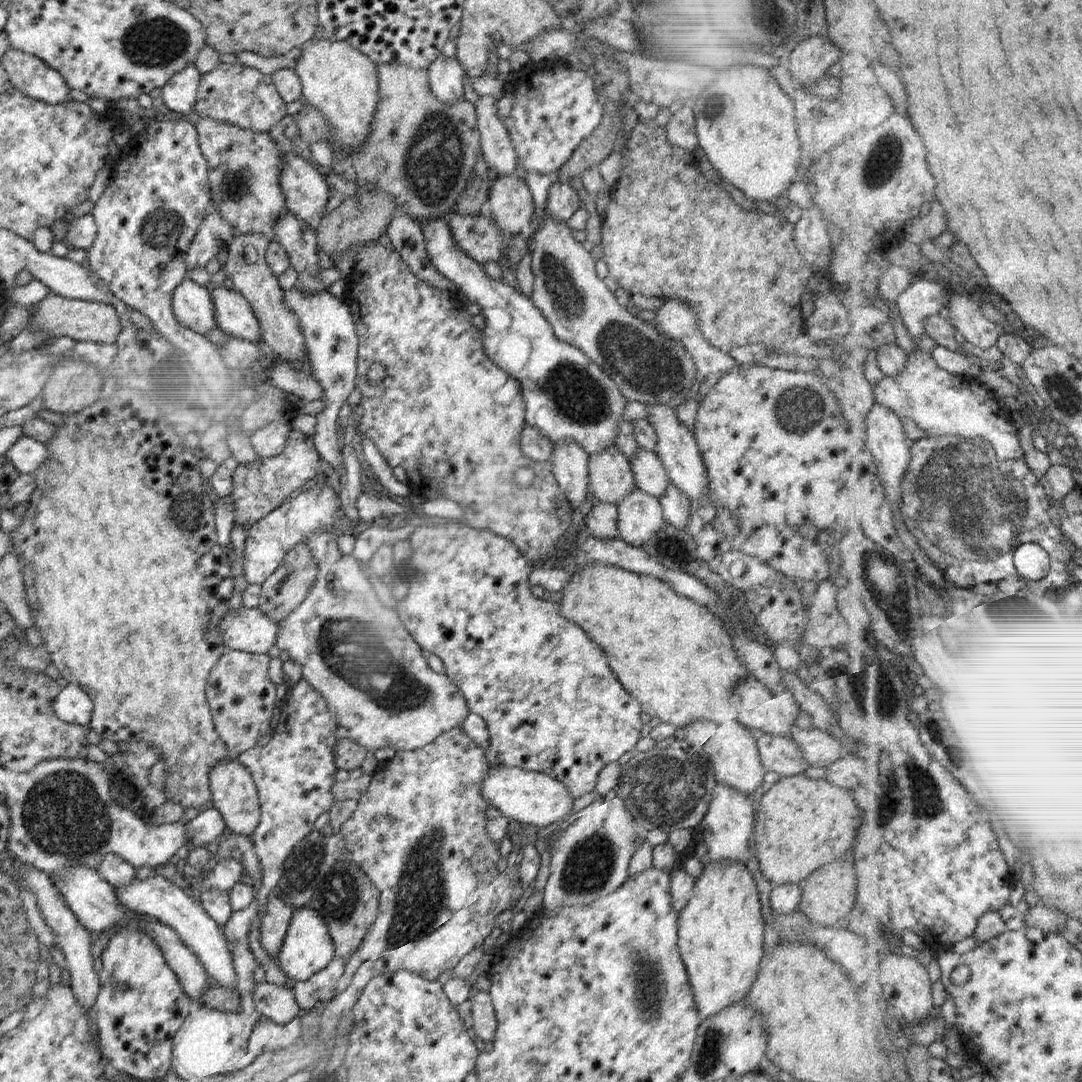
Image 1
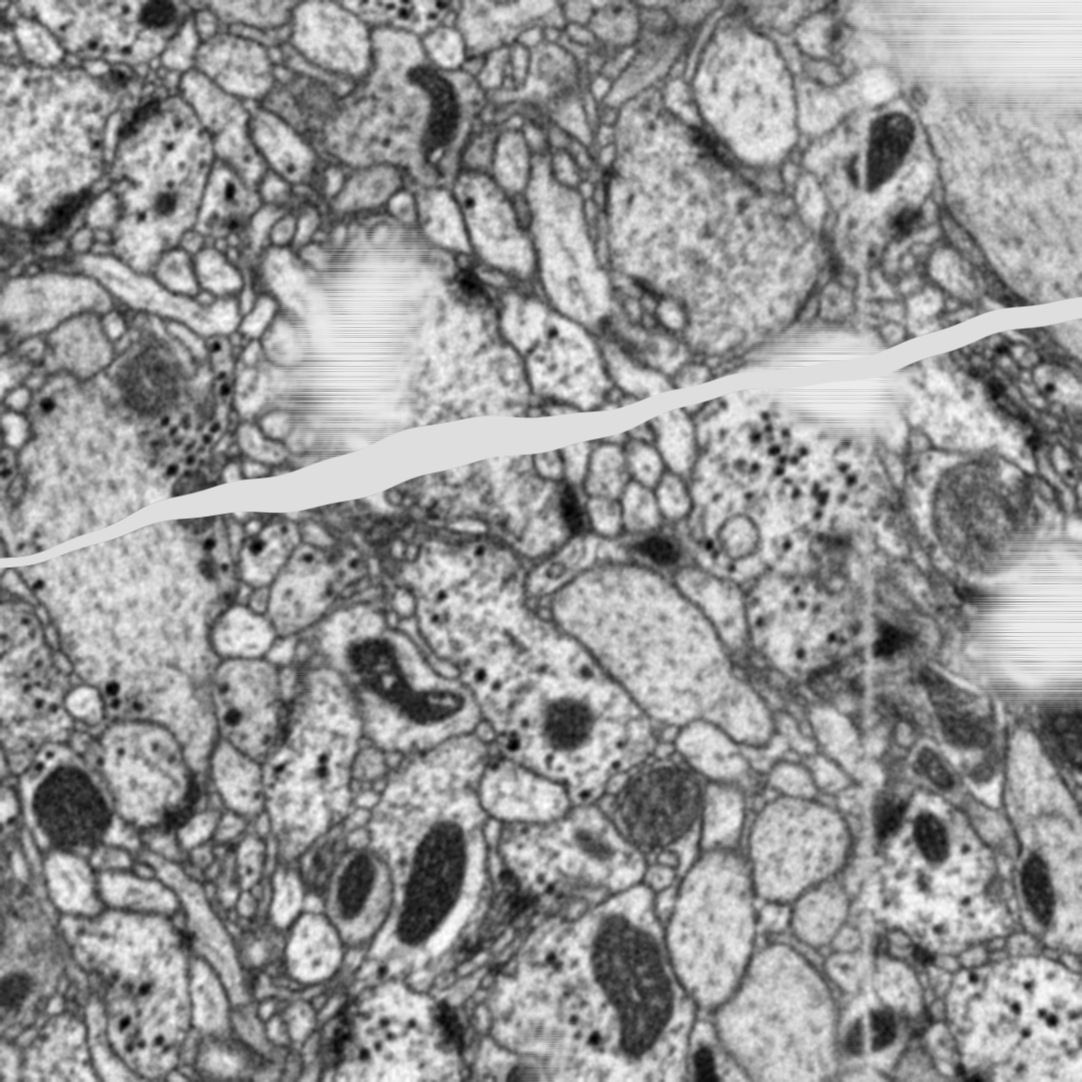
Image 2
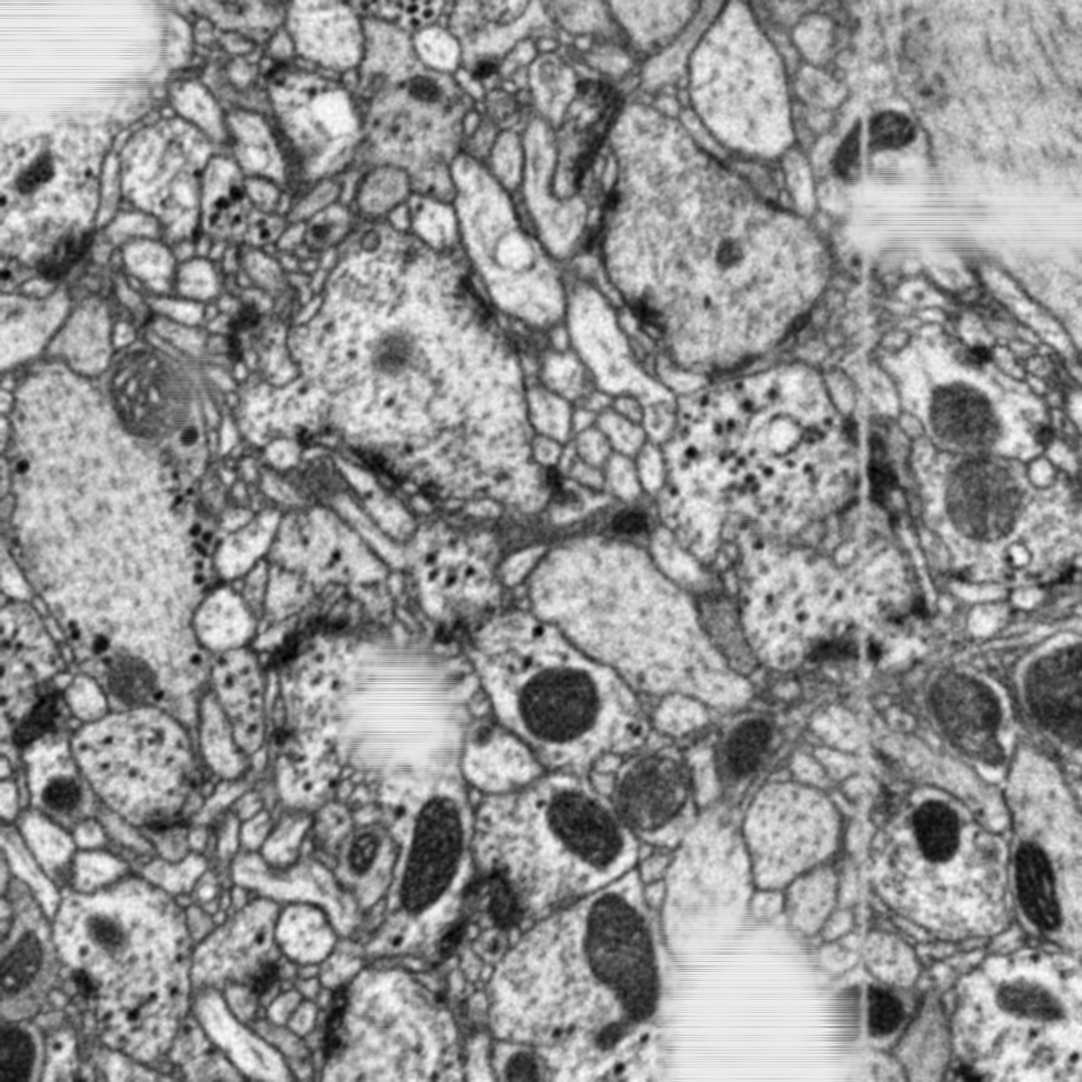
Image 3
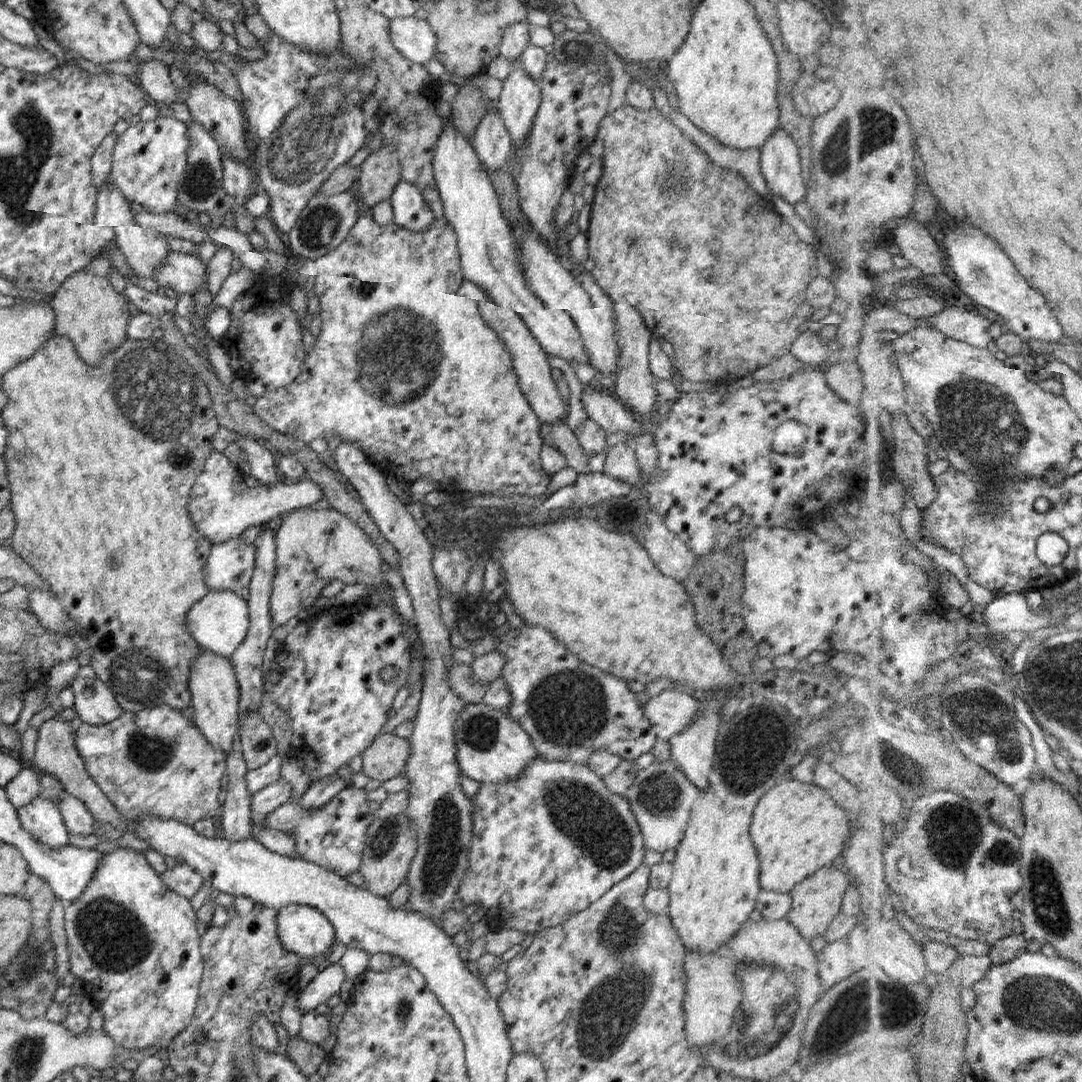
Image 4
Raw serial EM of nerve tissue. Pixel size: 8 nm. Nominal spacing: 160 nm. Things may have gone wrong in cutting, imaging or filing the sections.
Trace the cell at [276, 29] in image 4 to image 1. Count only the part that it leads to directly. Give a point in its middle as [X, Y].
[341, 82]

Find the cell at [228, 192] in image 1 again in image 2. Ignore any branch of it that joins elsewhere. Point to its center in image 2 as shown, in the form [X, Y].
[222, 114]

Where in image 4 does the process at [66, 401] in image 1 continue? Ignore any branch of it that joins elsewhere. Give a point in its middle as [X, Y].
[87, 310]

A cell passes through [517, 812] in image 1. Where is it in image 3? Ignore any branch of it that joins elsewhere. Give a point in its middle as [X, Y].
[495, 761]

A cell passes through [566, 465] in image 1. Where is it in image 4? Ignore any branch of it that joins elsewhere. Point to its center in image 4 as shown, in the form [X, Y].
[530, 362]

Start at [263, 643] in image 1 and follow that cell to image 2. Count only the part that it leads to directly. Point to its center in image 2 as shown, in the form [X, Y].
[240, 633]

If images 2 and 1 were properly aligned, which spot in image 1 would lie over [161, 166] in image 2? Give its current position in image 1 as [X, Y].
[157, 188]

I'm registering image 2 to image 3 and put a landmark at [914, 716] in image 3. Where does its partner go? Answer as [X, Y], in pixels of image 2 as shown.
[919, 736]

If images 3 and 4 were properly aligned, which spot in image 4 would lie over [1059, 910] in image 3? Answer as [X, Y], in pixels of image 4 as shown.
[1069, 911]

